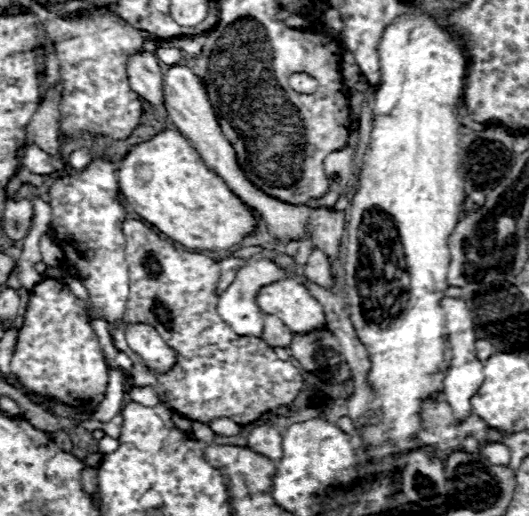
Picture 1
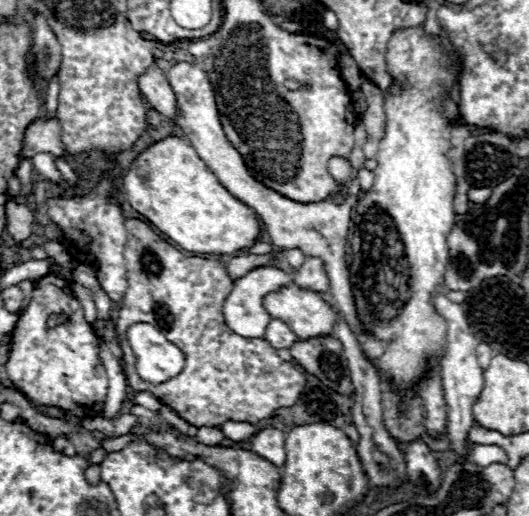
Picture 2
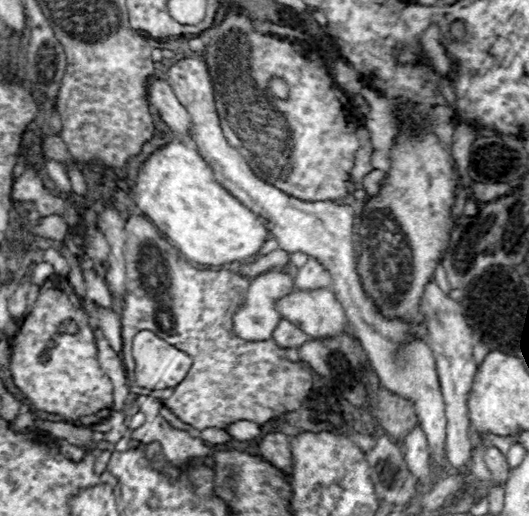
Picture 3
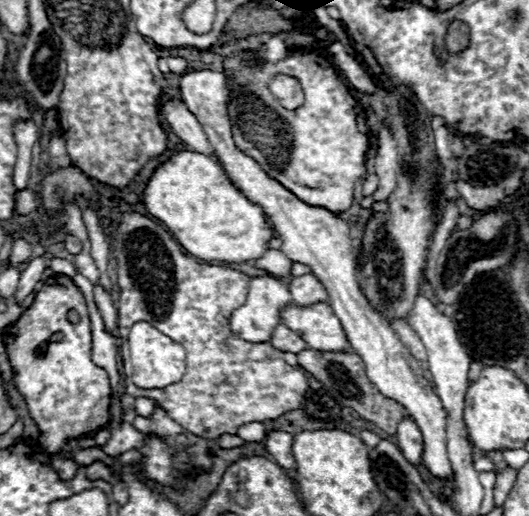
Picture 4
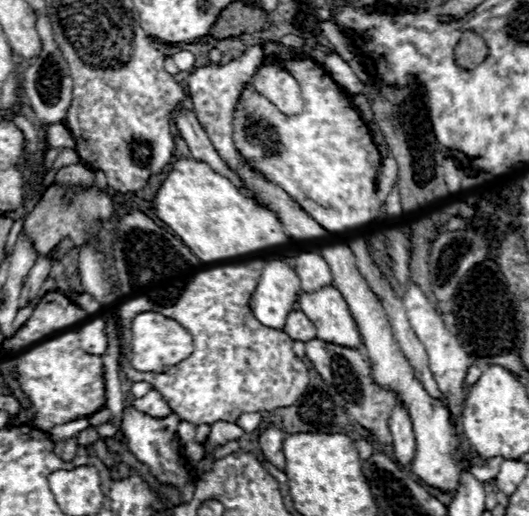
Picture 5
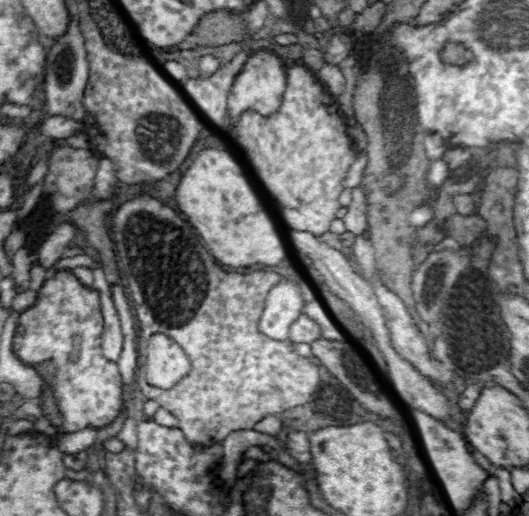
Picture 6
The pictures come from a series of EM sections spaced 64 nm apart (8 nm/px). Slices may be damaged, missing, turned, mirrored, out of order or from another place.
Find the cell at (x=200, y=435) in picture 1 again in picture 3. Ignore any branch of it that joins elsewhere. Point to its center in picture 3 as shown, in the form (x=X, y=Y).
(x=216, y=436)

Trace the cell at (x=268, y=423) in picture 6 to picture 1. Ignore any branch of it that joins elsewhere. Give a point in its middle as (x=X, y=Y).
(x=223, y=426)

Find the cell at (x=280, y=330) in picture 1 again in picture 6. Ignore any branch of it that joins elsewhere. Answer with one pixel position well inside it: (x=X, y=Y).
(x=302, y=330)

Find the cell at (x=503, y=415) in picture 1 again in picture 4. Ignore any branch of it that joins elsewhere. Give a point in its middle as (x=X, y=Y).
(x=499, y=414)

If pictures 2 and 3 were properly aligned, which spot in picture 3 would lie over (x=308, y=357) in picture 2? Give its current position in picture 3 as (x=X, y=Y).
(x=312, y=354)

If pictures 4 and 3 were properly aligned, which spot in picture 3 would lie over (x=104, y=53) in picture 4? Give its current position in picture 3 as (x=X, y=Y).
(x=103, y=52)

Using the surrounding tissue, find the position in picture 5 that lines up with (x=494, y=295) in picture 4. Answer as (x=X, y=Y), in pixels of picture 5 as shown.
(x=491, y=291)

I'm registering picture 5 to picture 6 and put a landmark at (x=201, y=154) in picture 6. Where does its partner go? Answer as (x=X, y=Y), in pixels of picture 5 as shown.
(x=183, y=168)

